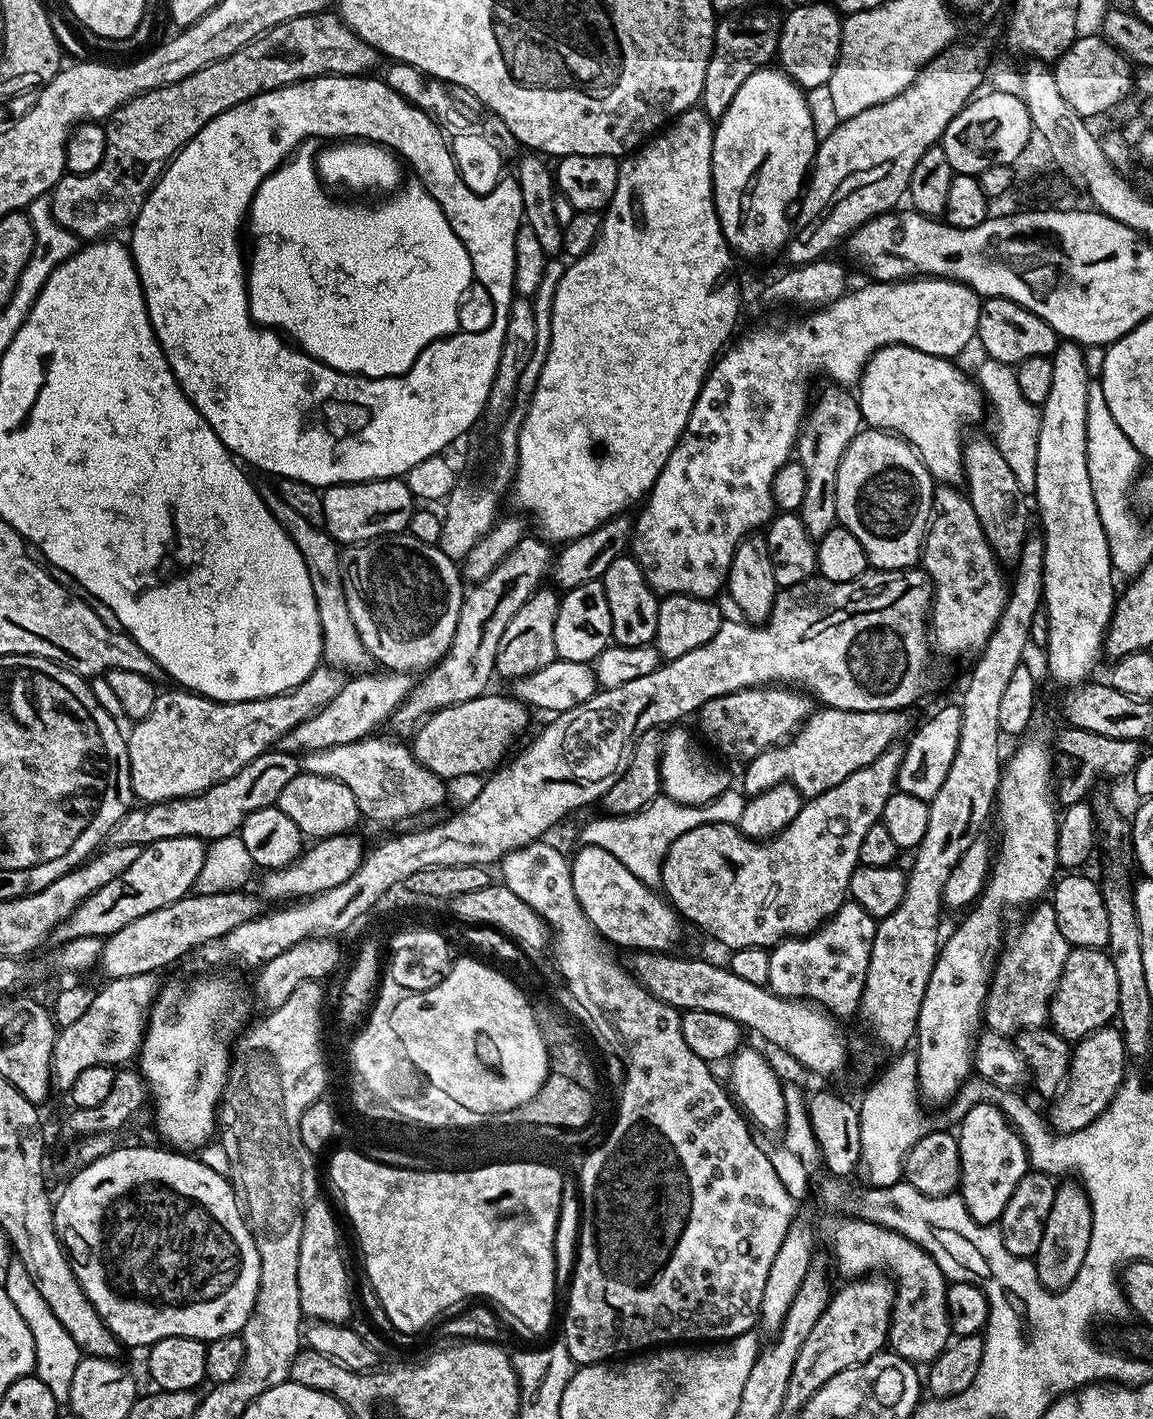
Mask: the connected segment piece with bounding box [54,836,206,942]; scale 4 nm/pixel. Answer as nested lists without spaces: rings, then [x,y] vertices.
[[[193,836],[145,844],[131,866],[126,866],[118,878],[106,882],[106,886],[89,896],[63,924],[59,924],[54,933],[55,939],[63,942],[79,936],[107,938],[122,930],[126,922],[134,922],[134,918],[142,918],[142,914],[150,914],[154,910],[162,910],[162,906],[178,902],[197,887],[196,879],[204,865],[205,851],[205,841]]]

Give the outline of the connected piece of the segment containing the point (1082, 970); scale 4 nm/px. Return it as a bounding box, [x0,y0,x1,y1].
[1048,948,1118,1042]

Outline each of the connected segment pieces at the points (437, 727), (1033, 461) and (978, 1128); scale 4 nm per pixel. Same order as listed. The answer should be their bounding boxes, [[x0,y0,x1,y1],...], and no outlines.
[[410,694,529,782],[974,359,1040,490],[959,1104,1030,1224]]

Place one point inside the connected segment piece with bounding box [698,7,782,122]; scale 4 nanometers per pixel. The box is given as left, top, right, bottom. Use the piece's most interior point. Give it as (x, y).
(745, 41)

